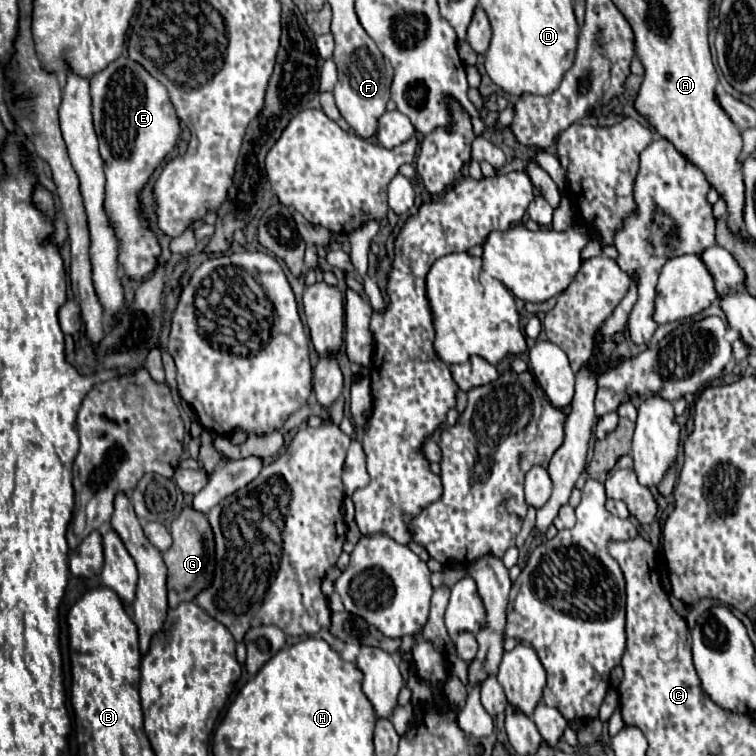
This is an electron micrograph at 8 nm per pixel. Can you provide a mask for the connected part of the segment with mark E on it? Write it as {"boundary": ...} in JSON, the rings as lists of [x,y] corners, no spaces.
{"boundary":[[[121,56],[103,72],[91,78],[93,122],[99,136],[99,150],[107,176],[107,214],[117,230],[121,248],[119,264],[133,280],[143,280],[157,266],[161,246],[147,222],[139,218],[137,192],[149,180],[157,164],[175,148],[179,140],[179,118],[169,100],[167,88],[155,80],[139,62]]]}

